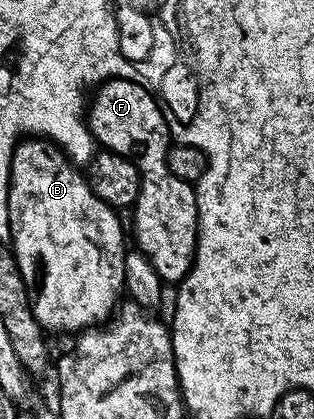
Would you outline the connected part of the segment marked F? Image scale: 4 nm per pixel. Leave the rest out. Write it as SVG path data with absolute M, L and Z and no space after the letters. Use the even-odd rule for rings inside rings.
M114 78L106 80L92 93L91 103L87 108L87 123L93 131L93 139L102 149L118 152L136 164L141 175L141 189L137 202L132 209L133 228L137 231L136 247L155 266L162 281L180 282L193 269L193 259L197 254L197 190L185 180L175 178L167 166L167 157L171 147L169 140L169 124L162 105L157 104L158 97L144 84L136 84L134 80Z

